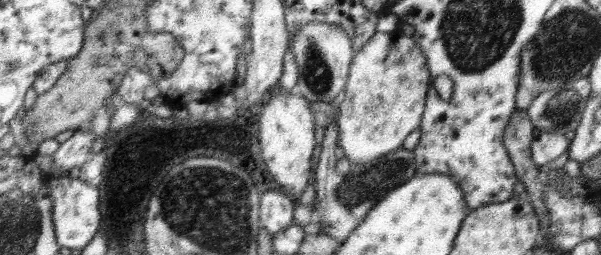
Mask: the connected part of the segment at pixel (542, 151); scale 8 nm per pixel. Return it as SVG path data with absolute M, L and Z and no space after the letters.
M534 130L531 142L531 159L537 167L563 156L570 147L570 140L556 132Z

